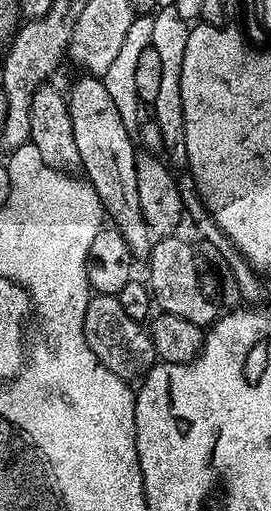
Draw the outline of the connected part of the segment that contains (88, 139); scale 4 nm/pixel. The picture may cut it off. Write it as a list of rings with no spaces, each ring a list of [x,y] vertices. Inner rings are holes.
[[[84,74],[72,89],[67,89],[66,99],[70,122],[74,126],[75,159],[80,159],[85,172],[83,175],[98,194],[107,219],[119,230],[122,238],[126,238],[126,246],[130,246],[133,261],[147,261],[150,233],[142,218],[142,206],[138,202],[138,148],[133,133],[128,133],[129,125],[122,114],[118,114],[114,98],[106,94],[103,79]]]

